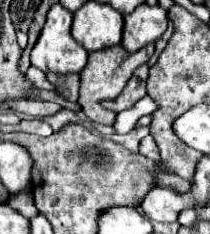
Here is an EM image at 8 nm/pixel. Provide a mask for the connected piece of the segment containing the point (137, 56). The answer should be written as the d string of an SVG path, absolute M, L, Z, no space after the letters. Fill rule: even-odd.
M153 43L151 45L145 45L143 49L139 49L137 53L129 53L125 51L121 45L113 45L109 49L101 49L101 51L95 51L95 53L89 53L89 61L85 65L85 69L81 71L81 91L79 91L79 105L81 105L81 111L93 121L93 123L103 123L103 125L111 125L113 119L115 119L115 113L105 109L101 105L101 101L111 101L111 99L117 99L119 93L123 91L123 87L127 85L127 81L131 79L133 71L147 63L151 53L153 53Z

